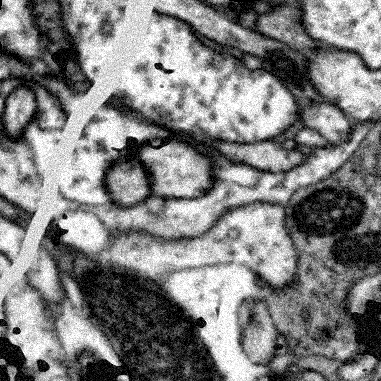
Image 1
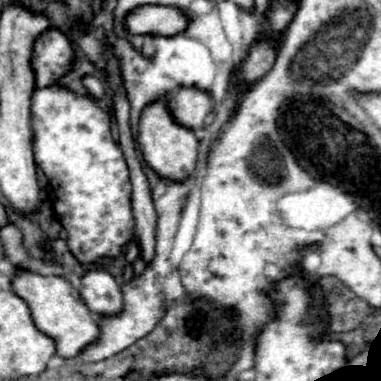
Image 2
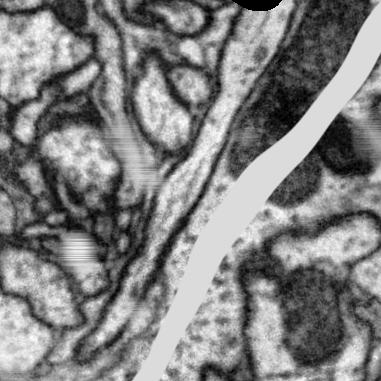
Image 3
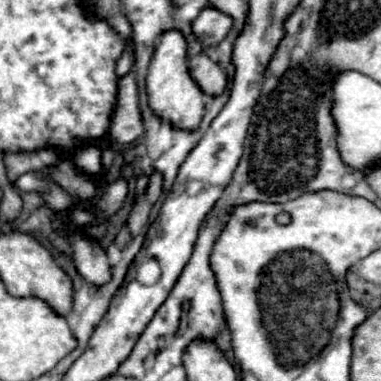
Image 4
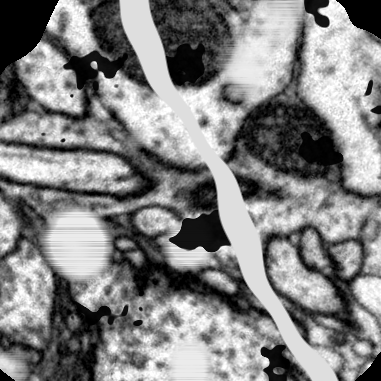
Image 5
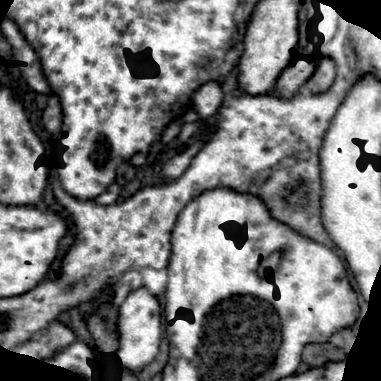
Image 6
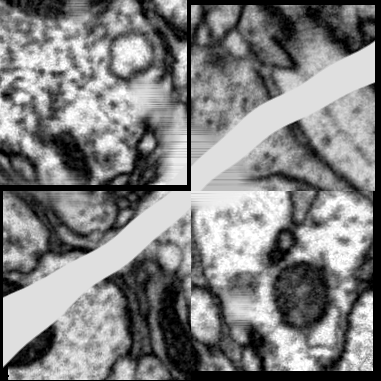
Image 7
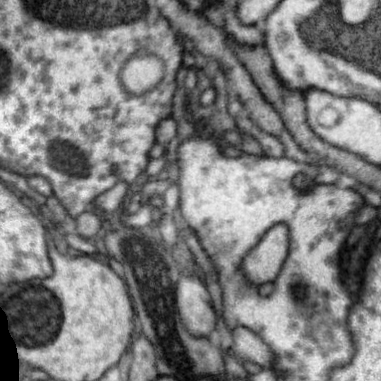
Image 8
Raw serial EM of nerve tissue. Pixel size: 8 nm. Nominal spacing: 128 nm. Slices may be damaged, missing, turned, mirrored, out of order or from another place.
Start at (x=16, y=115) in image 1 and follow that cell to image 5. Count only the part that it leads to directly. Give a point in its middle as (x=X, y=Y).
(x=348, y=255)

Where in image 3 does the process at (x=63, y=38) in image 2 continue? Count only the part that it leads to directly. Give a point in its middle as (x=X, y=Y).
(x=9, y=56)

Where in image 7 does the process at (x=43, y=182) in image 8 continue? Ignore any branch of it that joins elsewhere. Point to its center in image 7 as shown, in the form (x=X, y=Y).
(x=22, y=166)

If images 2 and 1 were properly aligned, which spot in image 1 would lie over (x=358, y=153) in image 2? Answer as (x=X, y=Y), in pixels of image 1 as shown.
(x=154, y=363)

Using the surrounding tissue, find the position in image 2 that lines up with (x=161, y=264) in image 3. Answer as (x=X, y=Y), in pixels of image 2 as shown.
(x=171, y=271)

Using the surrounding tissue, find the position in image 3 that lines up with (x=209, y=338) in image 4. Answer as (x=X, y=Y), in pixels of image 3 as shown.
(x=219, y=345)

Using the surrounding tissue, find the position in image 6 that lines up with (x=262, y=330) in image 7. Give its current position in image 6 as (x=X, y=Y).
(x=192, y=350)

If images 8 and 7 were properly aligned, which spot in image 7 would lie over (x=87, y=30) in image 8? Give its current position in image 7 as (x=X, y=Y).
(x=73, y=16)

